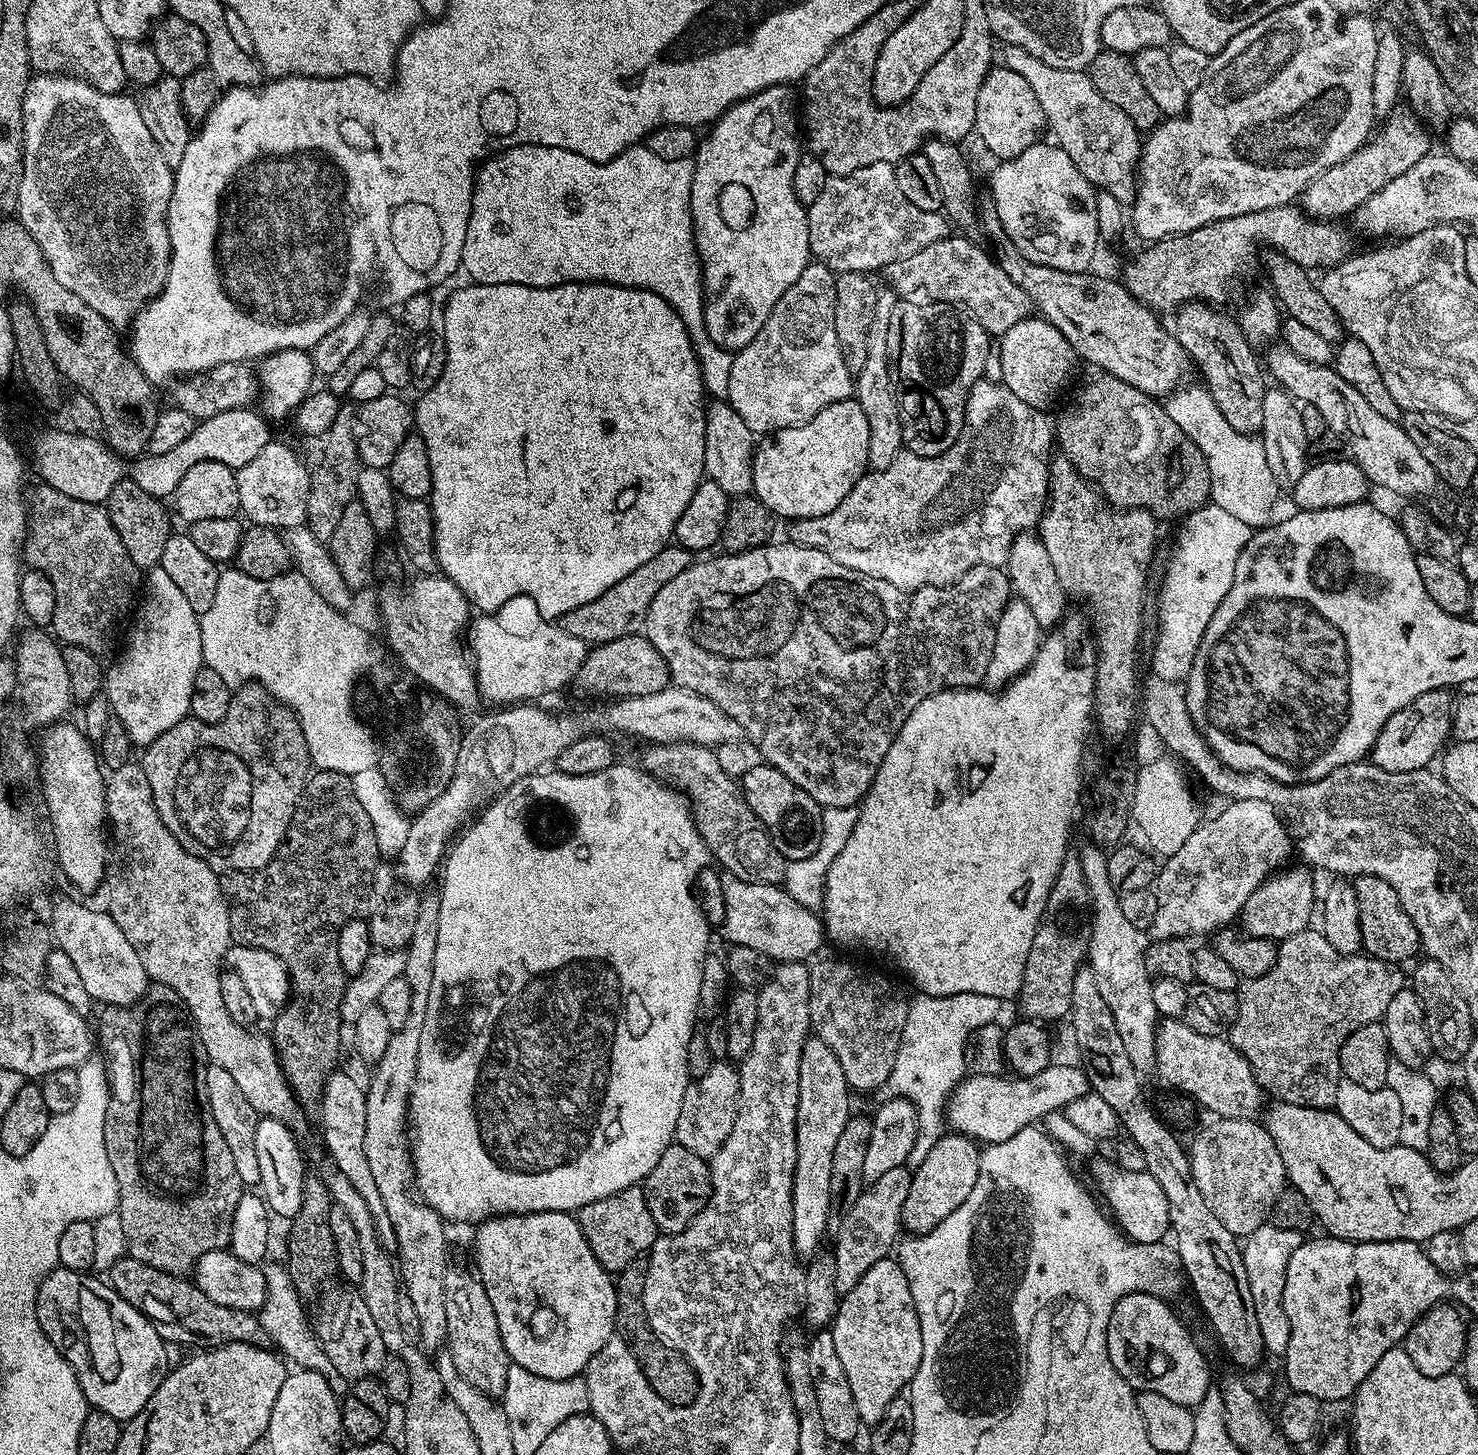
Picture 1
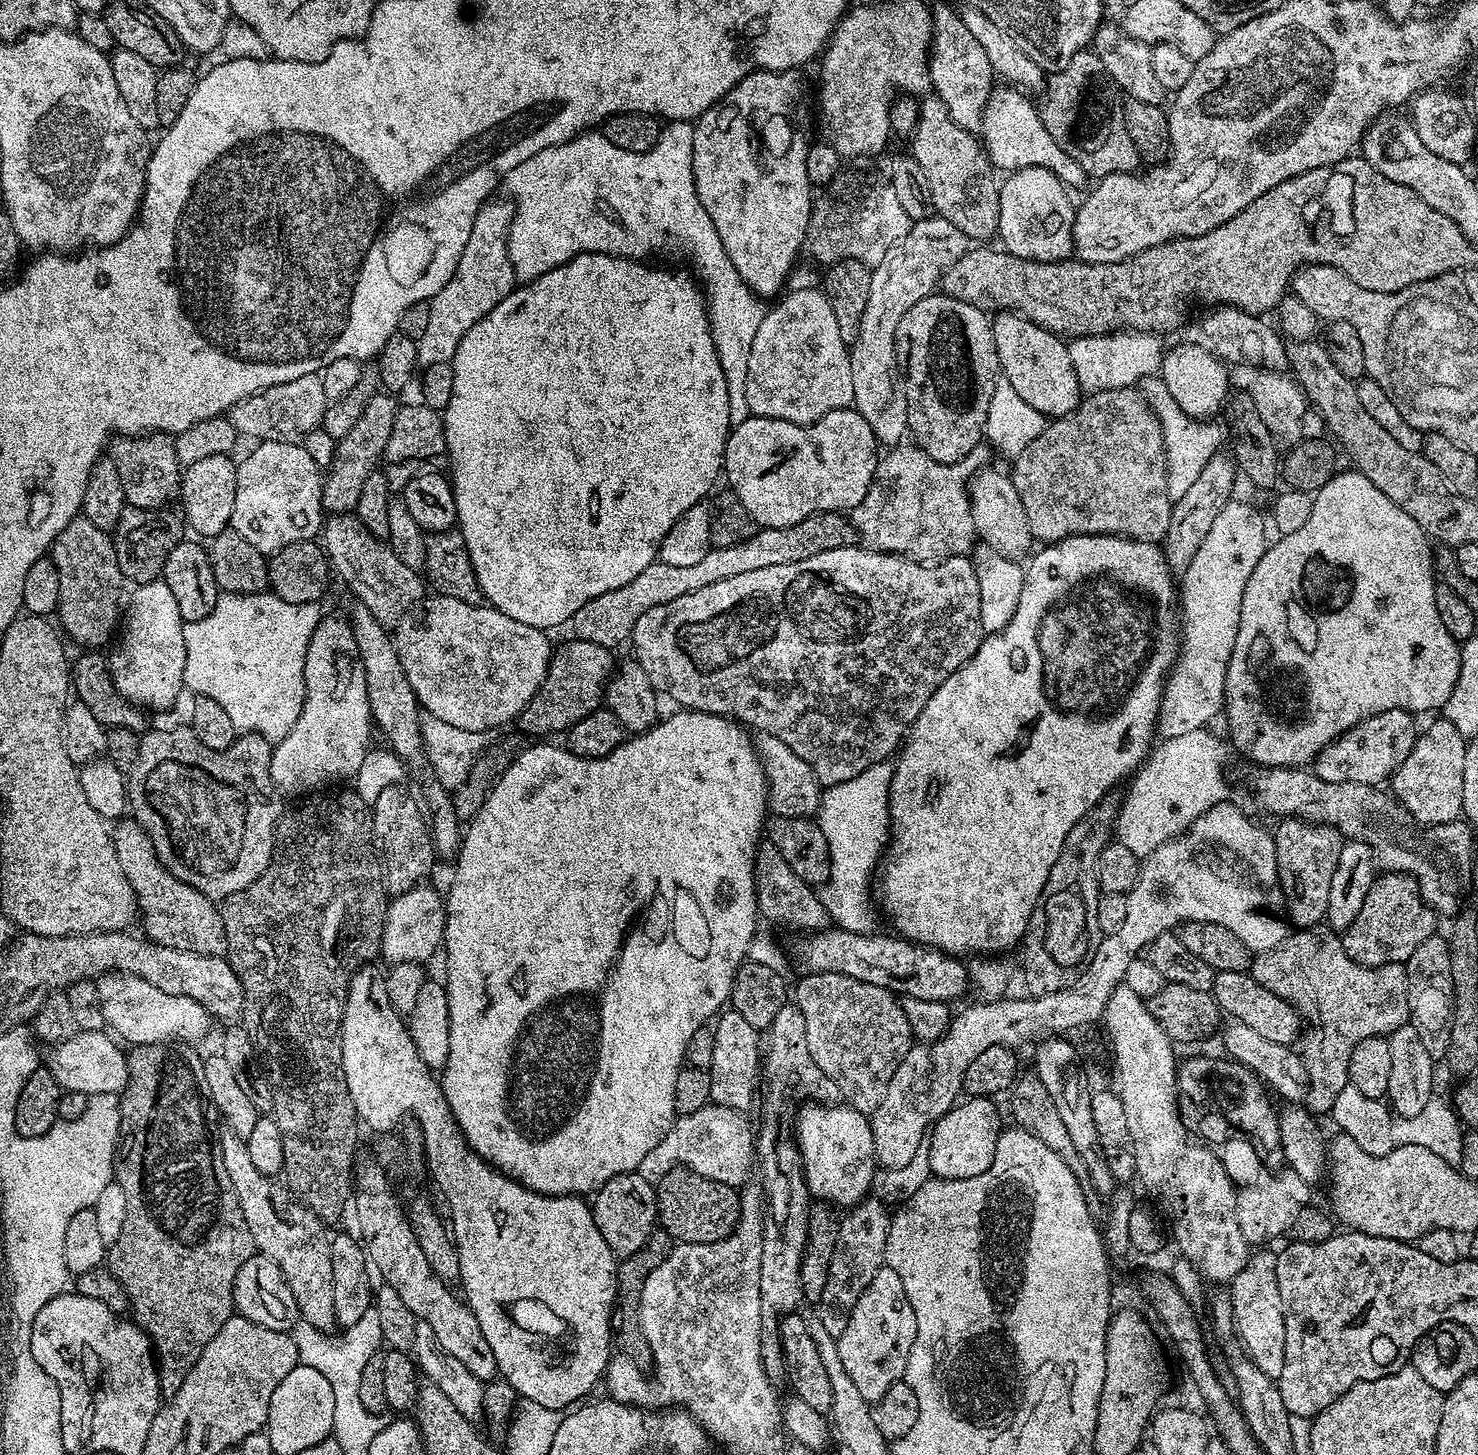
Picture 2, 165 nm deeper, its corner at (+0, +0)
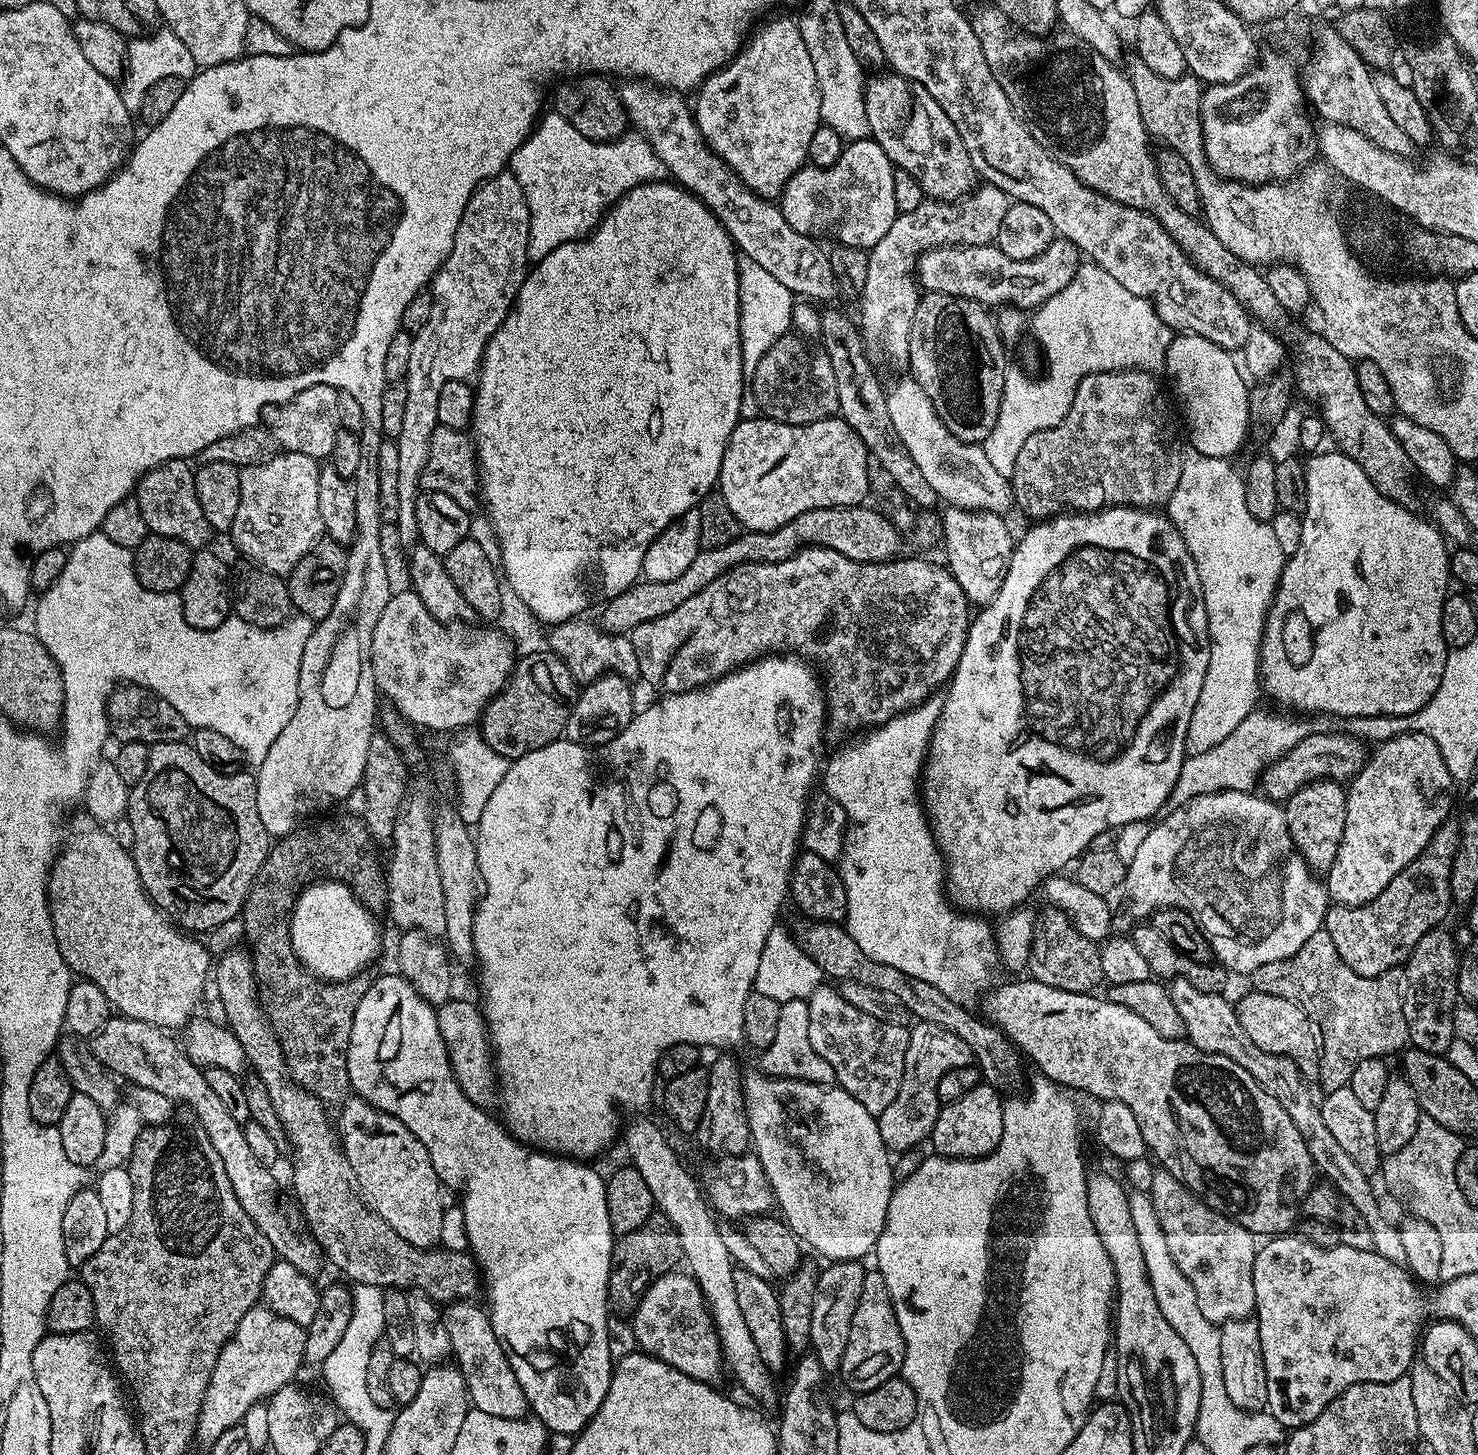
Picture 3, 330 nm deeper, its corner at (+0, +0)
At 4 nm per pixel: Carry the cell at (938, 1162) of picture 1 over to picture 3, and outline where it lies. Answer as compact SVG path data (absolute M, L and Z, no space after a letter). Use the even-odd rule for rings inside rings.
M987 1082L976 1084L974 1090L966 1090L958 1102L941 1107L930 1137L931 1151L948 1160L977 1160L979 1156L988 1156L998 1146L998 1142L1002 1142L1003 1113L1001 1093Z

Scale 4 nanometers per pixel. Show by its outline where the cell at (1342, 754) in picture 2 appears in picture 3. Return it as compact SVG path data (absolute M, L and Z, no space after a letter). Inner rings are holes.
M1313 731L1306 738L1302 738L1302 742L1298 742L1298 746L1285 752L1282 758L1275 760L1260 775L1259 791L1269 800L1283 802L1310 782L1319 780L1351 781L1352 777L1357 776L1362 770L1362 766L1368 761L1370 752L1365 741L1359 740L1356 736L1349 736L1343 731L1340 732Z

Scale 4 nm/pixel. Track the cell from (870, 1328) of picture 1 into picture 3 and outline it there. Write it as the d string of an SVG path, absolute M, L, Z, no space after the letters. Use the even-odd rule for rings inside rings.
M865 1271L862 1298L858 1302L858 1310L854 1310L854 1322L850 1322L850 1342L846 1342L846 1354L842 1354L839 1379L844 1379L852 1394L859 1394L874 1390L874 1386L882 1386L882 1382L887 1380L897 1379L903 1366L904 1339L886 1282L882 1282L880 1272Z

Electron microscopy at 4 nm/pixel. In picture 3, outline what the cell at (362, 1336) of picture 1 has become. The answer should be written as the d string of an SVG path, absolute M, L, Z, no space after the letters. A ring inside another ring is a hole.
M116 1014L109 1018L102 1030L93 1034L90 1047L94 1058L98 1058L100 1065L108 1069L113 1077L121 1081L129 1080L129 1085L137 1088L154 1090L177 1105L189 1104L192 1107L192 1112L204 1131L203 1139L214 1146L218 1158L222 1158L222 1170L226 1170L226 1178L230 1178L230 1186L242 1210L246 1210L256 1227L264 1233L265 1238L276 1249L279 1259L290 1262L290 1266L294 1266L299 1272L316 1274L320 1268L320 1260L322 1264L322 1253L314 1240L307 1235L299 1236L292 1229L291 1222L280 1213L280 1208L272 1197L276 1192L276 1180L268 1173L271 1171L251 1153L250 1146L246 1143L244 1125L234 1122L234 1118L226 1114L222 1102L207 1085L201 1065L193 1062L187 1051L181 1045L179 1048L168 1036L171 1035L165 1029Z

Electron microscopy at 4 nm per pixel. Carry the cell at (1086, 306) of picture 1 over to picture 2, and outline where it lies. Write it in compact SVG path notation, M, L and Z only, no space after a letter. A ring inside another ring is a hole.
M939 98L920 104L915 127L911 129L910 155L922 166L930 186L935 215L954 222L958 230L972 242L988 242L1000 226L1000 184L977 133L968 132L950 116L950 110Z

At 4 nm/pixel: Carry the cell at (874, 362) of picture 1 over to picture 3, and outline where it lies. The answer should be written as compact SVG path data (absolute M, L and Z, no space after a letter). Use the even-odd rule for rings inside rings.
M984 182L960 200L925 198L918 210L901 212L894 226L886 230L882 242L868 252L866 282L860 296L858 325L864 343L873 353L881 352L888 360L908 359L908 343L912 319L922 295L914 275L916 262L923 252L942 248L945 244L991 244L999 237L1002 218L1010 198L998 186Z

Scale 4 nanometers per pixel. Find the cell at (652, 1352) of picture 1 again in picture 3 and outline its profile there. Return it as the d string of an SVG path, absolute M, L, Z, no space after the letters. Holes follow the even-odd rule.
M653 1218L638 1230L630 1230L612 1245L612 1273L608 1283L608 1302L613 1313L631 1317L640 1307L640 1300L649 1284L657 1276L673 1271L685 1255L681 1233L674 1230L669 1220Z

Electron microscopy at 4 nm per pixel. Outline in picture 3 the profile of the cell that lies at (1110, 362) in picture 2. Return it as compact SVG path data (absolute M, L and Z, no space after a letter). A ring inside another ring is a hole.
M1091 262L1081 263L1080 269L1030 316L1030 332L1036 335L1040 348L1044 351L1044 360L1048 365L1044 368L1044 377L1035 380L1027 376L1020 368L1009 367L1004 373L1002 386L1002 406L998 410L998 422L994 422L994 430L983 442L986 458L998 470L998 474L1011 478L1014 474L1014 462L1018 458L1018 450L1022 450L1022 442L1030 438L1030 434L1038 434L1038 430L1050 430L1066 418L1066 410L1070 410L1070 402L1074 402L1074 394L1078 390L1078 382L1091 372L1117 372L1123 368L1136 368L1139 372L1160 374L1164 372L1166 350L1174 335L1171 328L1158 318L1154 306L1146 298L1138 298L1138 294L1130 294L1126 286L1118 286L1118 281L1110 278L1106 270Z

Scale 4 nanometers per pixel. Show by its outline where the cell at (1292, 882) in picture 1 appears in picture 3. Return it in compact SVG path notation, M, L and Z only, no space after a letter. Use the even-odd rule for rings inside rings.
M1319 780L1302 786L1288 800L1283 801L1286 826L1294 846L1302 854L1309 869L1317 874L1327 874L1338 858L1338 846L1342 846L1342 830L1346 830L1345 785L1338 780Z

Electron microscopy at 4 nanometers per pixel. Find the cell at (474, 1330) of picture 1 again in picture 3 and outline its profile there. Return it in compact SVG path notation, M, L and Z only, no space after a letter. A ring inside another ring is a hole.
M349 1098L339 1105L340 1117L335 1117L334 1128L338 1133L338 1143L346 1162L350 1162L350 1170L356 1179L356 1188L364 1200L364 1205L376 1212L382 1222L394 1230L410 1246L415 1248L434 1248L441 1243L442 1218L446 1209L445 1202L440 1201L442 1185L434 1170L434 1162L430 1162L430 1154L426 1154L426 1146L414 1138L414 1134L398 1118L378 1110L373 1104L359 1098Z

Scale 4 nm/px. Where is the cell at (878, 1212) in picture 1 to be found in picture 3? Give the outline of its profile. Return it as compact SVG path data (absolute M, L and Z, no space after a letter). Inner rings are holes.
M832 1262L828 1269L820 1272L820 1281L816 1287L814 1298L814 1318L810 1318L810 1345L811 1355L818 1358L818 1362L824 1367L825 1373L836 1374L840 1371L842 1354L846 1354L846 1342L850 1342L850 1322L854 1322L854 1310L858 1310L858 1302L862 1298L862 1286L864 1285L865 1265L860 1262Z

